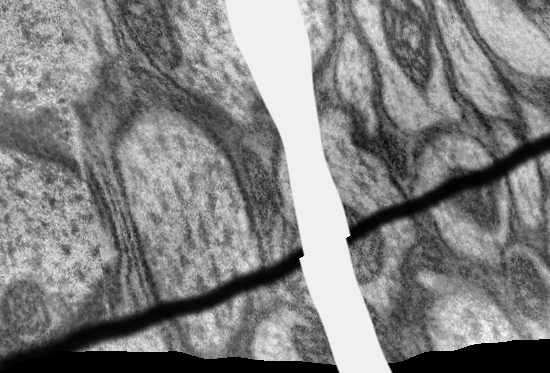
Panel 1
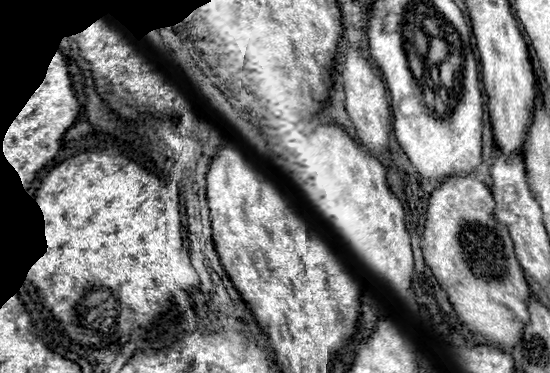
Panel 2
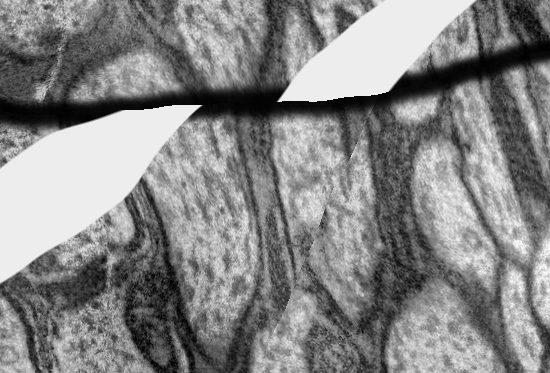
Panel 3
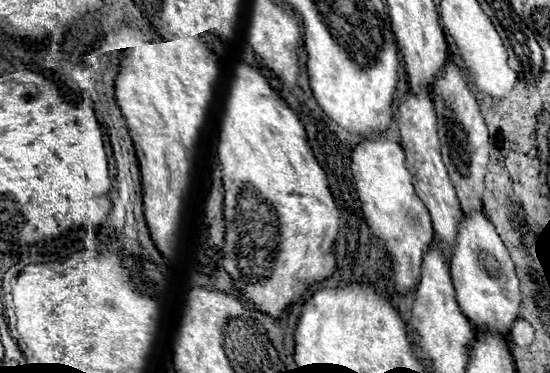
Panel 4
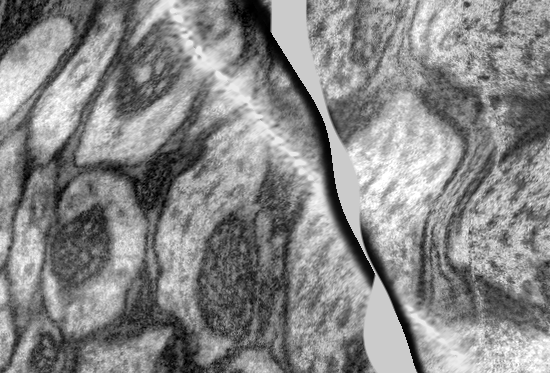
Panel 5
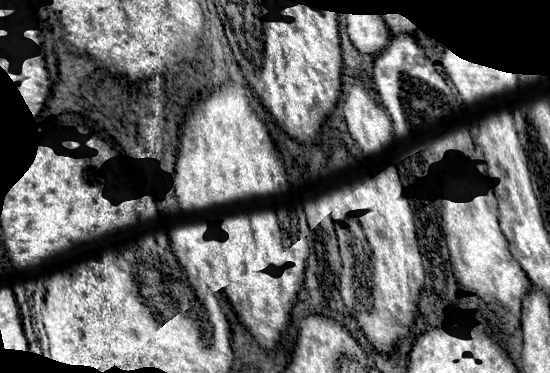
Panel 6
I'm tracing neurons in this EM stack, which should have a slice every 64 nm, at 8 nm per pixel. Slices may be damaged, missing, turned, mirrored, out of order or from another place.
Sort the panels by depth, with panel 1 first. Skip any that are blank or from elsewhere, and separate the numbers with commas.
1, 5, 2, 4, 6, 3

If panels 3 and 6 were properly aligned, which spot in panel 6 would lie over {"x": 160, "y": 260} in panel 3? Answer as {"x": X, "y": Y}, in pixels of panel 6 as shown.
{"x": 166, "y": 242}

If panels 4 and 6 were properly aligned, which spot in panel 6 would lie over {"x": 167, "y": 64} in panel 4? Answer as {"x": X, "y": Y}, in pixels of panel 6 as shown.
{"x": 227, "y": 154}

